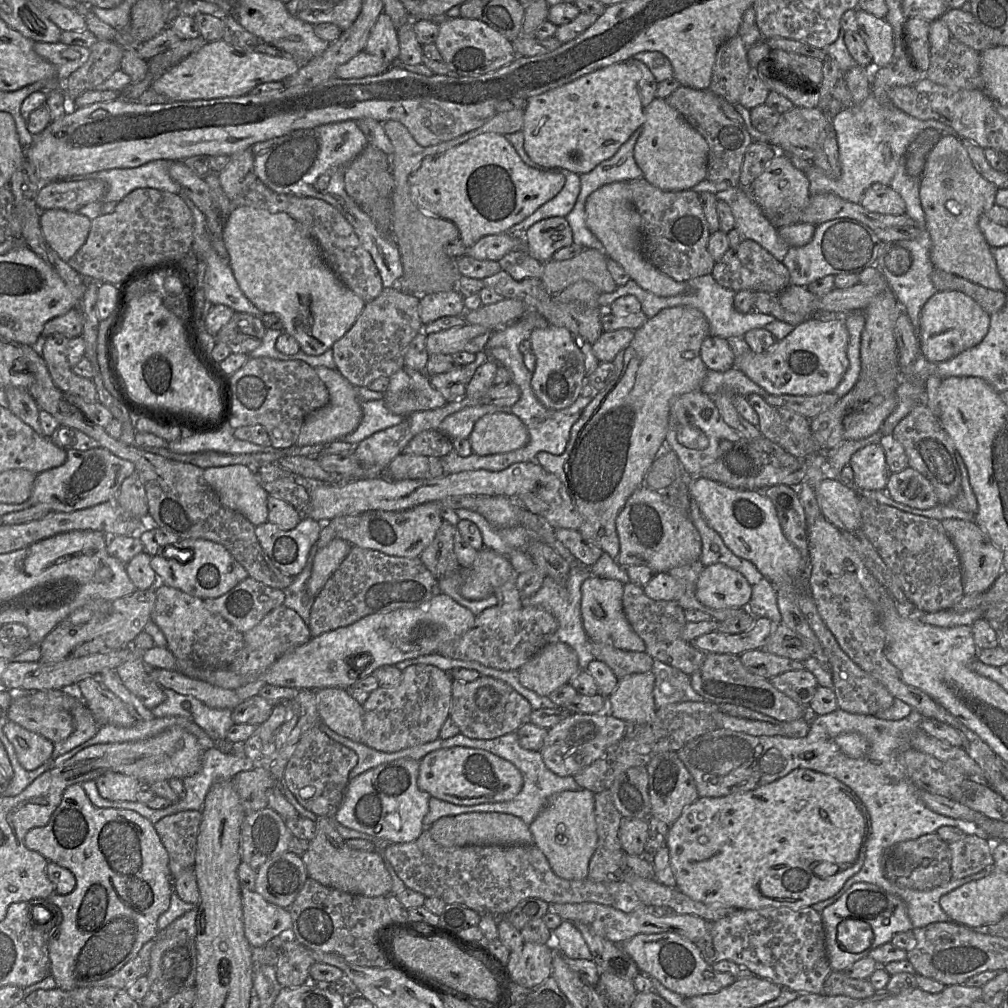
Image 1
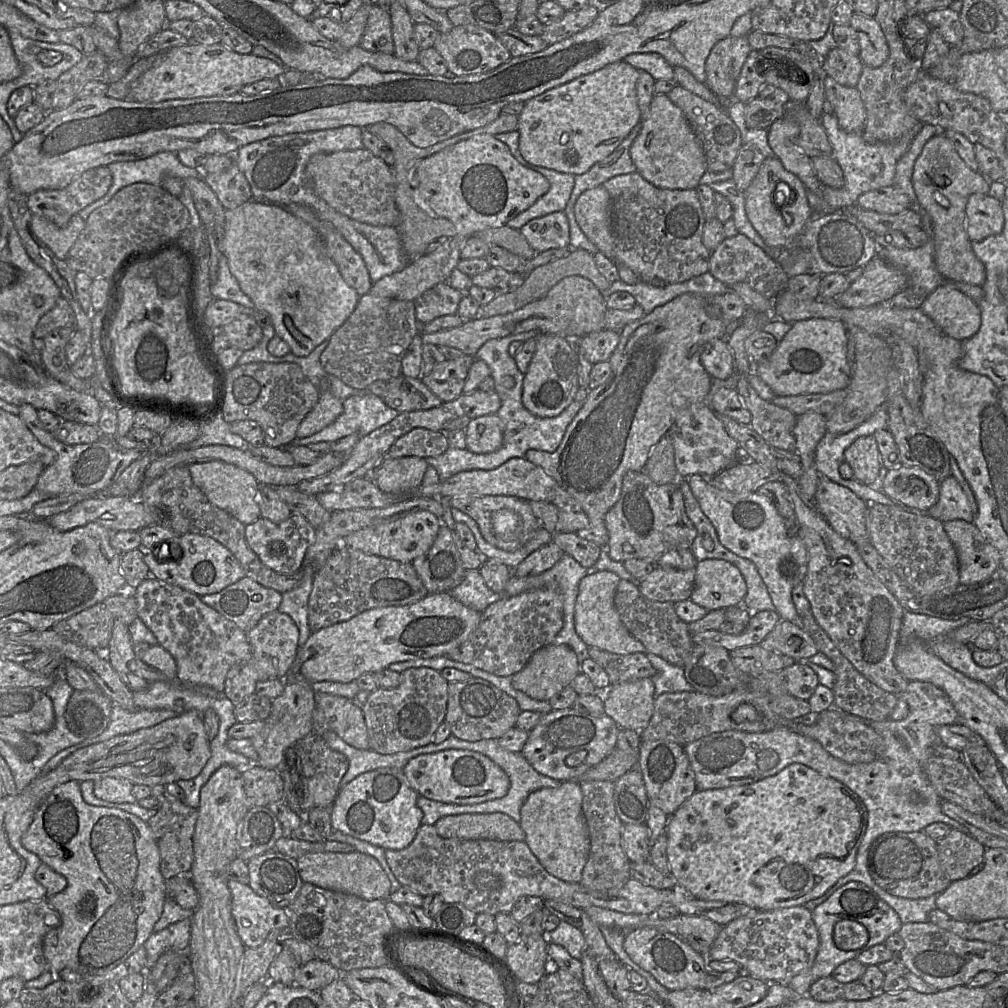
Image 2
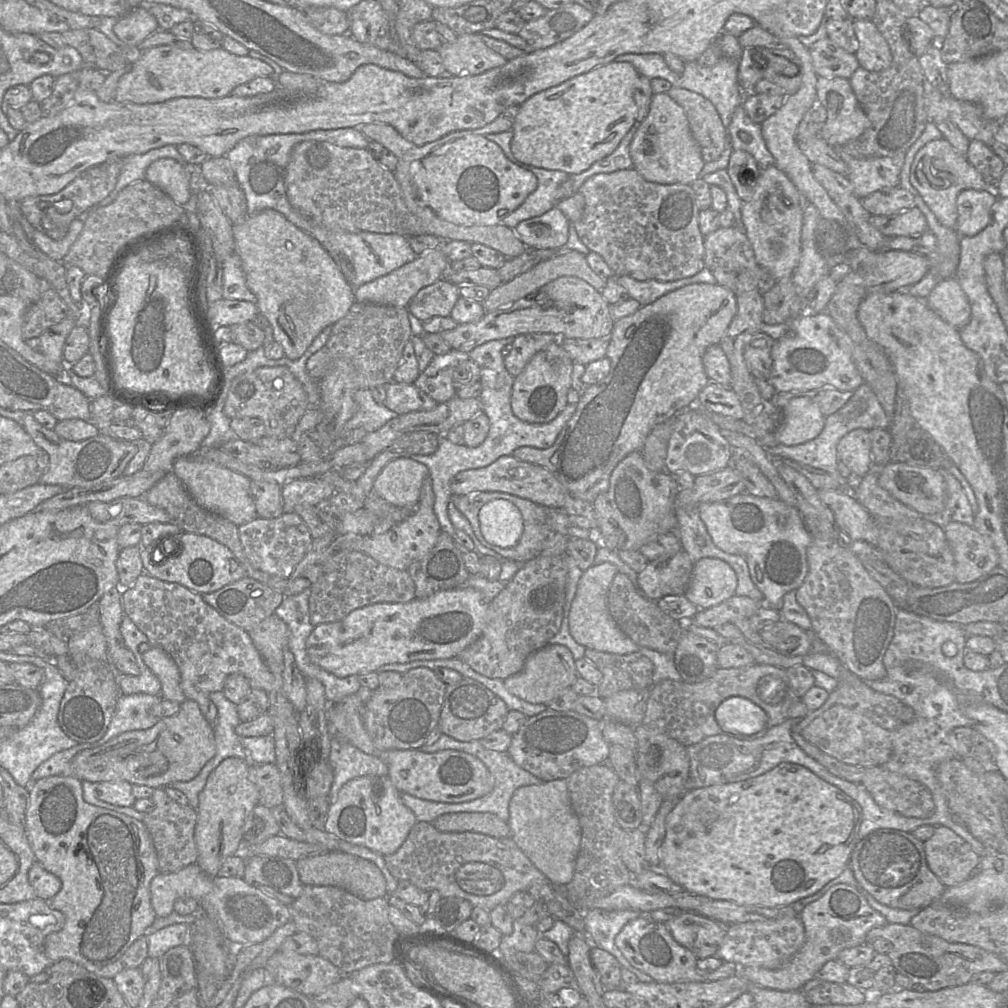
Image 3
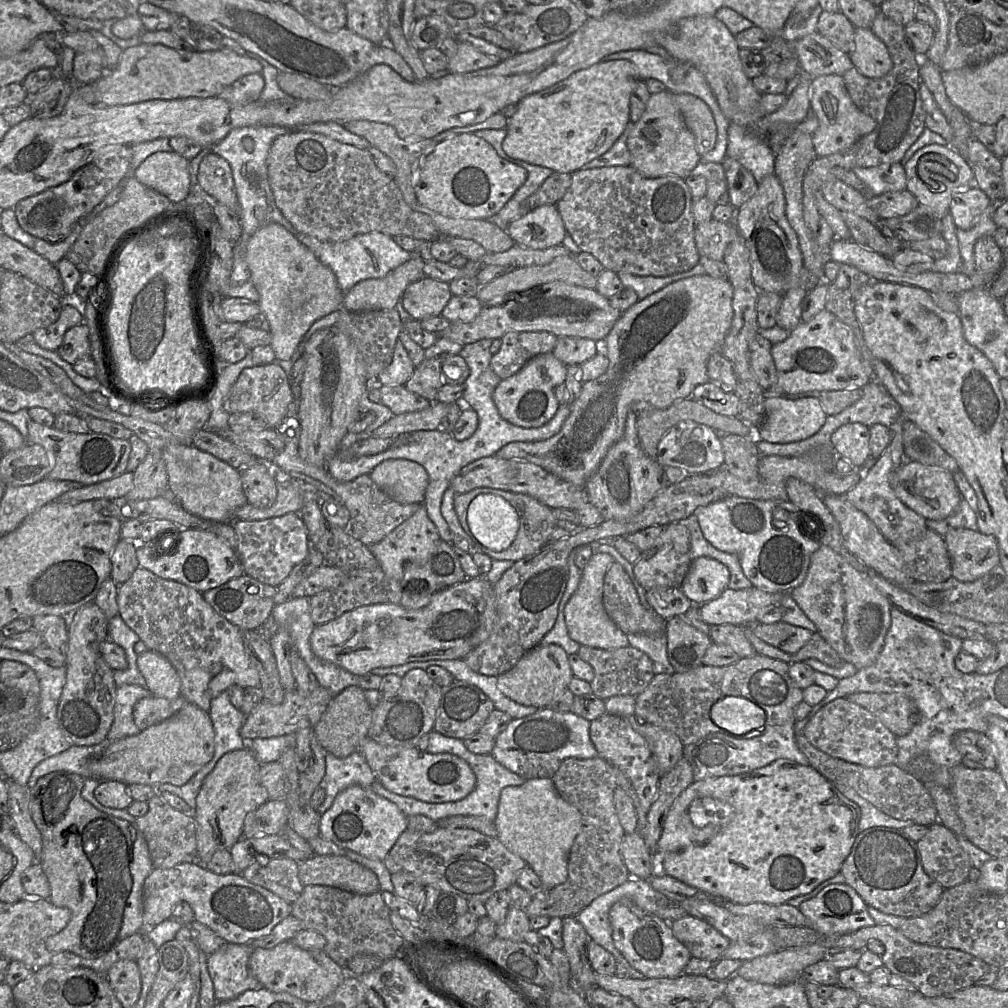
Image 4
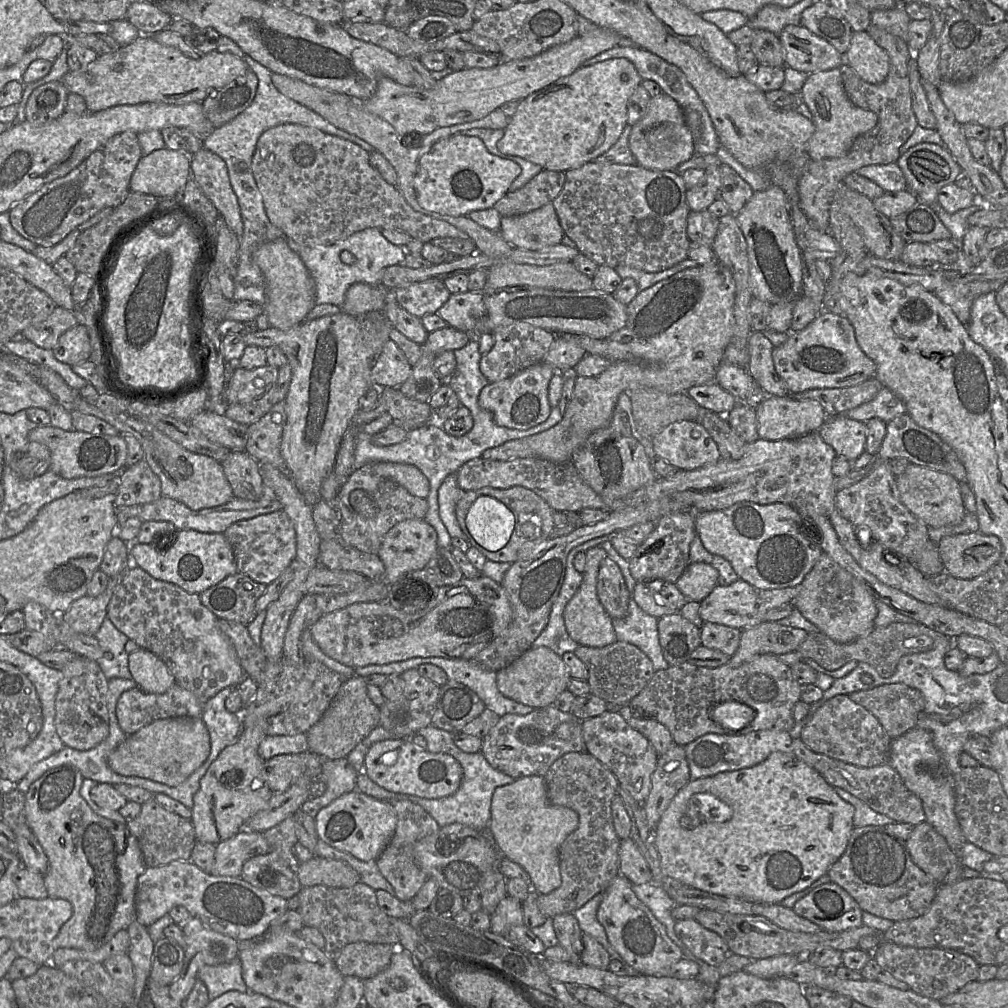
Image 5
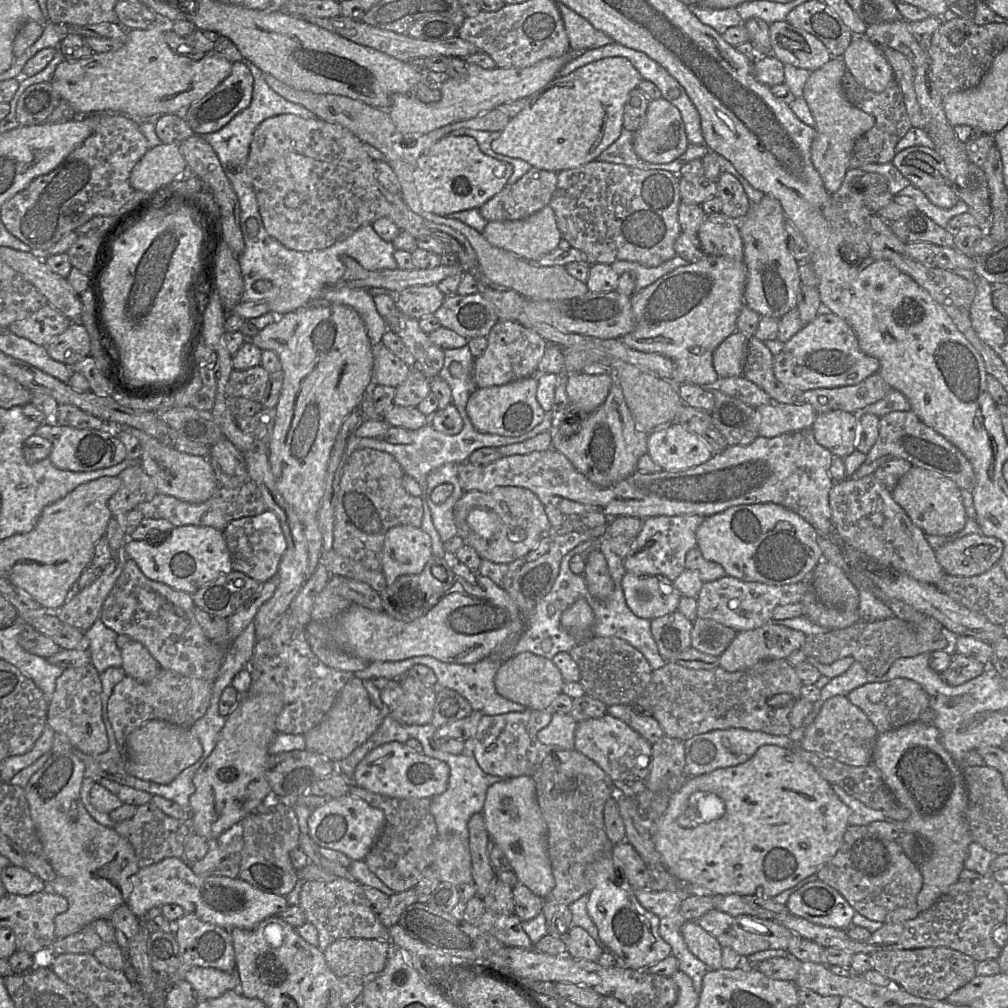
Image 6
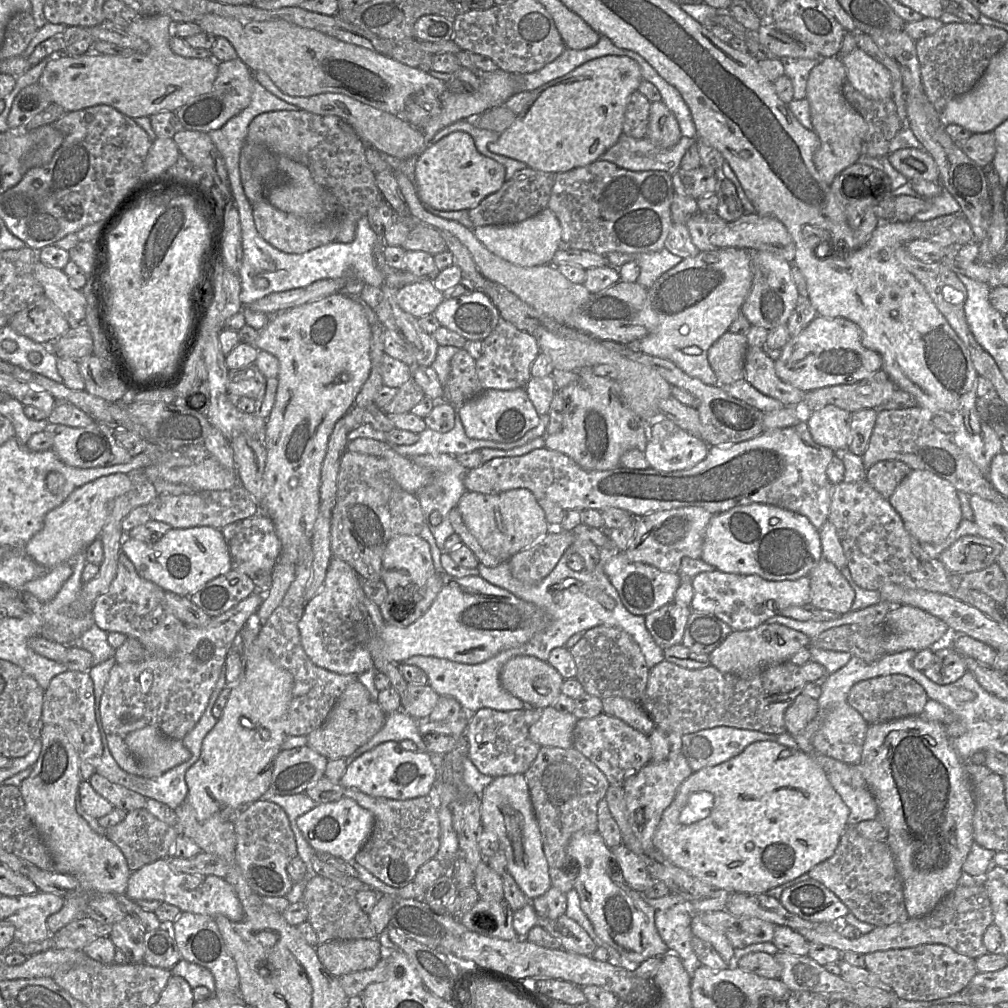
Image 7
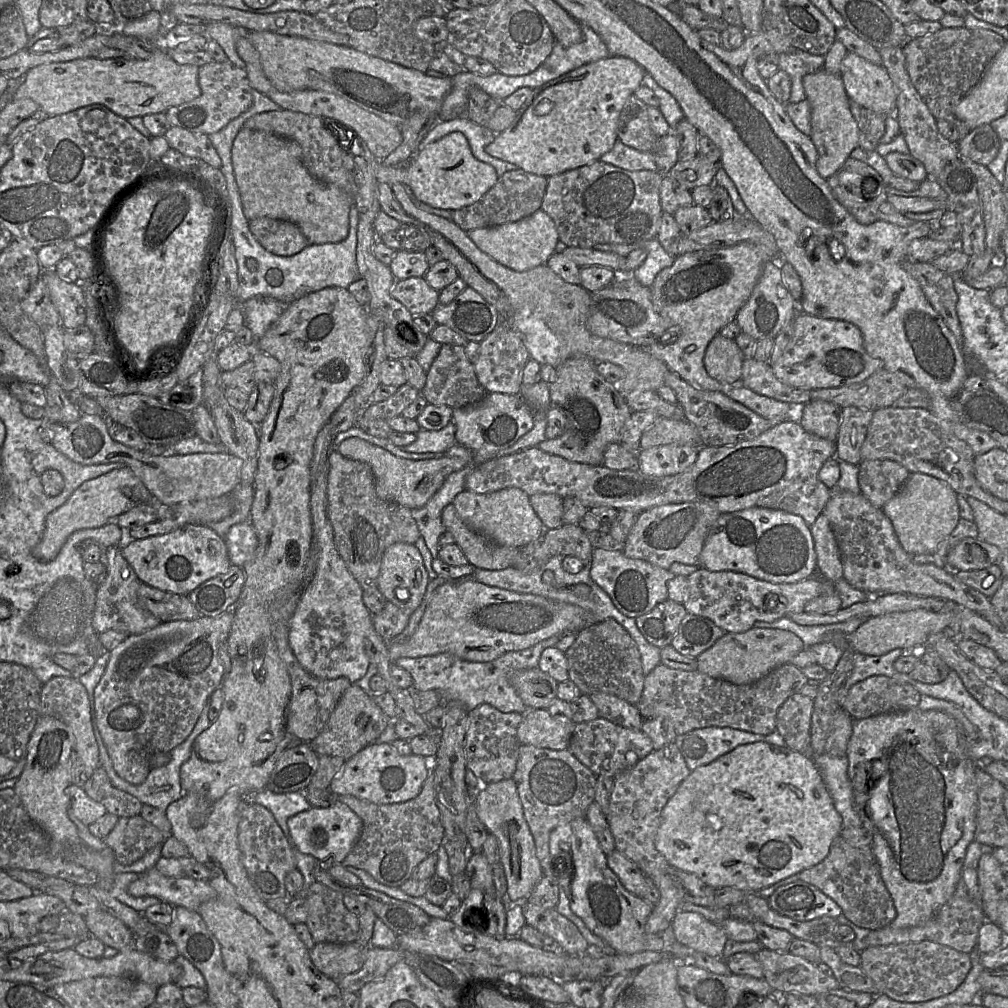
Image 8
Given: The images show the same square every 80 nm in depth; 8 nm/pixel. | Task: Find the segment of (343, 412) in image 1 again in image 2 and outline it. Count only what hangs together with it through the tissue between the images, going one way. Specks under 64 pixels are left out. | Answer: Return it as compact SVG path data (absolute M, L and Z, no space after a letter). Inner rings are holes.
M328 388L321 390L318 402L301 421L297 429L297 438L317 433L335 421L342 411L343 400L334 396Z

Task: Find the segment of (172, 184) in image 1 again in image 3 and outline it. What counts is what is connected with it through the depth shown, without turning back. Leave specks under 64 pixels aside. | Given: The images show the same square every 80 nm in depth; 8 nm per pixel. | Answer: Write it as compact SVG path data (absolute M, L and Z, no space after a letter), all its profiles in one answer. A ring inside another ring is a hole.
M165 145L160 148L152 149L144 154L133 154L122 159L122 167L119 178L114 189L110 194L99 203L88 208L77 218L84 222L94 211L112 203L119 192L126 186L140 180L145 180L147 168L156 160L161 158L171 158L185 167L188 173L192 174L195 165L185 162L178 153L175 145Z

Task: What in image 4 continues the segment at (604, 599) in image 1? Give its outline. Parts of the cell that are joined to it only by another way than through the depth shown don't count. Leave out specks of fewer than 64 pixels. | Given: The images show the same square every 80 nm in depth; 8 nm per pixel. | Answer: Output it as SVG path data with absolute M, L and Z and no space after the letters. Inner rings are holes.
M594 552L585 568L577 590L565 606L565 622L570 638L581 645L599 649L629 646L628 636L608 616L603 605L604 576L615 562L607 553Z

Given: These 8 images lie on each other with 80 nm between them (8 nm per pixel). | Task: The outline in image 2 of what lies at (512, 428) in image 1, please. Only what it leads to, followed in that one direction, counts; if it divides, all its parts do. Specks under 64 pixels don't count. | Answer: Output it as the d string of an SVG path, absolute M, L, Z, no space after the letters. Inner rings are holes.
M496 414L471 419L464 431L466 448L471 452L489 453L502 445L504 425Z

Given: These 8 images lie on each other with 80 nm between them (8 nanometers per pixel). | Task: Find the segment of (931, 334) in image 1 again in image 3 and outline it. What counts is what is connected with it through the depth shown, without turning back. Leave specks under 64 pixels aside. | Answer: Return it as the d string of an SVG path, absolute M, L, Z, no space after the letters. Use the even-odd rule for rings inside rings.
M955 277L940 280L927 297L927 304L943 320L959 330L970 320L968 298Z

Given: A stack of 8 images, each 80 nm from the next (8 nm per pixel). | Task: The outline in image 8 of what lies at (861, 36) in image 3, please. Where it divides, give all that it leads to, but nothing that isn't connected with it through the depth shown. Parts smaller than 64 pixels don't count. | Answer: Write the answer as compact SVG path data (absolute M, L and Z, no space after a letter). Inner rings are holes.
M848 52L841 62L841 77L850 101L885 116L894 115L897 93L883 65Z

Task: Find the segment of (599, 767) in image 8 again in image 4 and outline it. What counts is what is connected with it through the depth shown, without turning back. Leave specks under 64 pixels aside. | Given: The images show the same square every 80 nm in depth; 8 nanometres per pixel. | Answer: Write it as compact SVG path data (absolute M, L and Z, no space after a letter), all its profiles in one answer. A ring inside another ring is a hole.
M609 713L590 721L589 735L598 757L625 774L643 810L648 811L657 798L660 774L645 739L631 727L627 718Z

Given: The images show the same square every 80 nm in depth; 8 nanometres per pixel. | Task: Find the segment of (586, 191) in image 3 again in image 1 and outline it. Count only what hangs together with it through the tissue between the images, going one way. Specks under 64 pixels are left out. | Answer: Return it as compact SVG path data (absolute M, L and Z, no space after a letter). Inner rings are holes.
M644 177L628 181L633 203L642 219L642 253L655 268L676 281L712 274L716 261L708 251L710 230L705 218L699 194L692 189L665 191L650 184Z

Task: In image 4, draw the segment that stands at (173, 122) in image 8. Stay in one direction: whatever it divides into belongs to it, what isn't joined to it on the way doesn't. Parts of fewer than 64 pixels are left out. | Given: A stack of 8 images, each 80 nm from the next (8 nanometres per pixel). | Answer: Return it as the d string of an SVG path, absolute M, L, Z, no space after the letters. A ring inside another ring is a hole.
M261 73L245 75L225 87L218 97L233 105L247 105L258 101L265 86Z

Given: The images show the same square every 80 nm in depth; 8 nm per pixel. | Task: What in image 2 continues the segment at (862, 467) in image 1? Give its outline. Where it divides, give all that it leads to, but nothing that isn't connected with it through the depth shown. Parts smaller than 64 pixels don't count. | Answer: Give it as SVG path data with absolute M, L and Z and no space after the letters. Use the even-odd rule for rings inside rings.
M873 435L857 438L844 451L844 461L852 468L854 479L868 486L877 485L882 462Z

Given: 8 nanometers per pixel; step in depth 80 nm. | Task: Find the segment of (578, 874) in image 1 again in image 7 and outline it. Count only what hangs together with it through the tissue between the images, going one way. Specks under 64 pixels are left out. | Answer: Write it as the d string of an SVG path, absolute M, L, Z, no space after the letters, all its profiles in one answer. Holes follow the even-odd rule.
M523 774L496 777L479 795L481 822L499 839L507 861L507 872L529 900L541 896L551 886L541 832Z

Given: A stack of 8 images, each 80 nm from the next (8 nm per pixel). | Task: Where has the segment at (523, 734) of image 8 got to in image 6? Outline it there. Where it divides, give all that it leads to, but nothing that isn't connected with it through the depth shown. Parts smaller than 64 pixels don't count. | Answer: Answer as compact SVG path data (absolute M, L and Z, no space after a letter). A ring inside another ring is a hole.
M554 712L550 723L541 729L537 738L546 745L558 749L575 748L575 731L578 721L569 713Z

